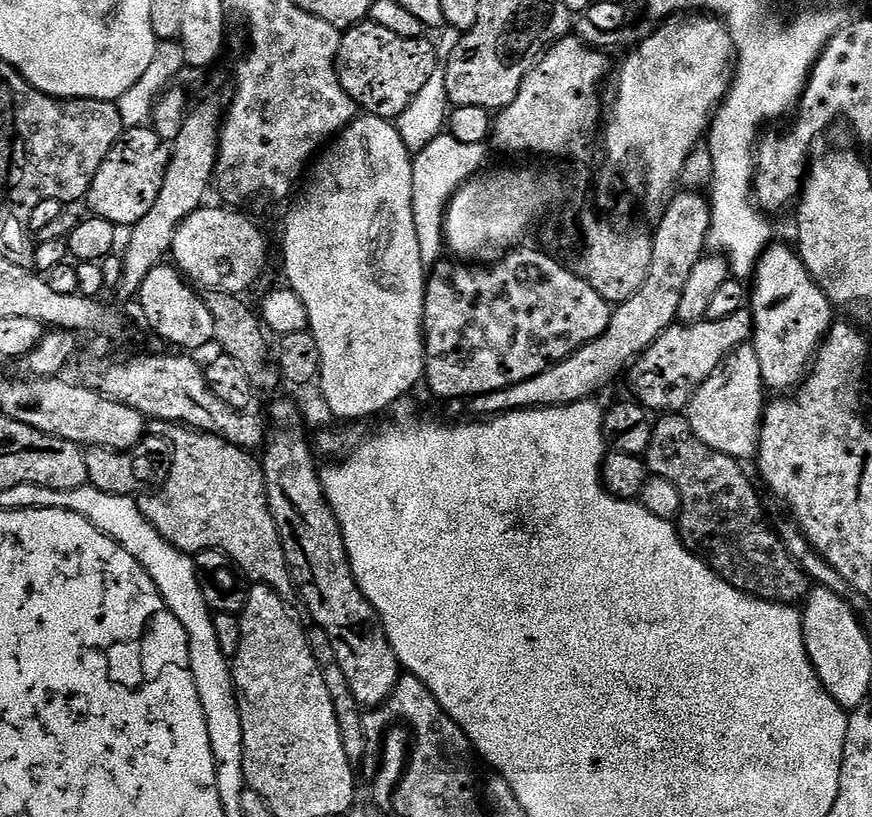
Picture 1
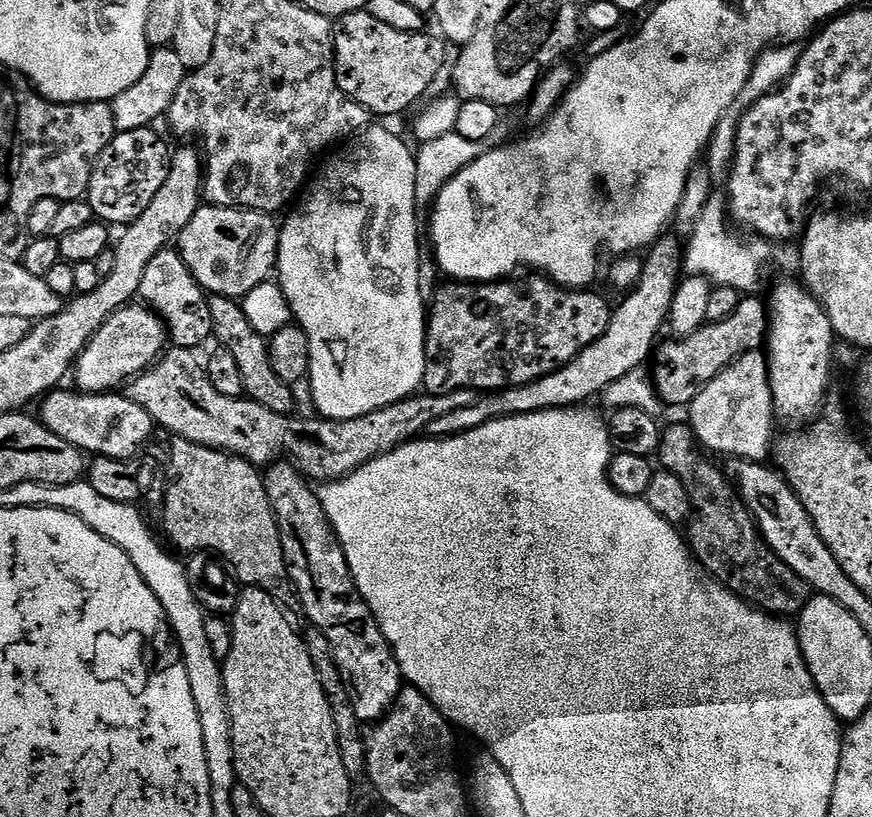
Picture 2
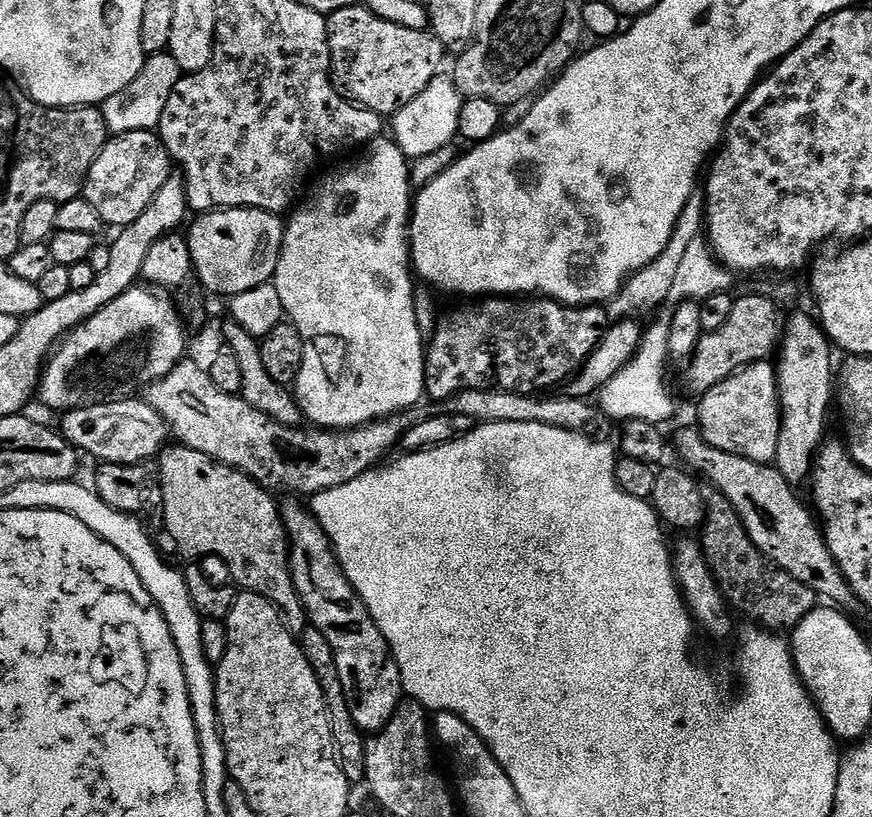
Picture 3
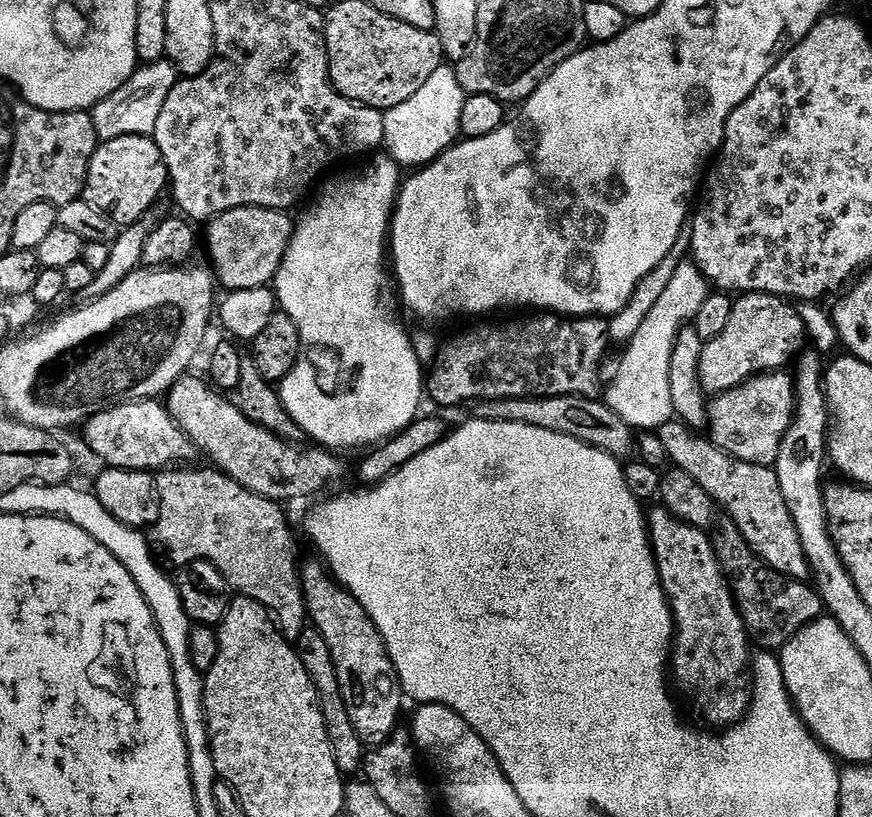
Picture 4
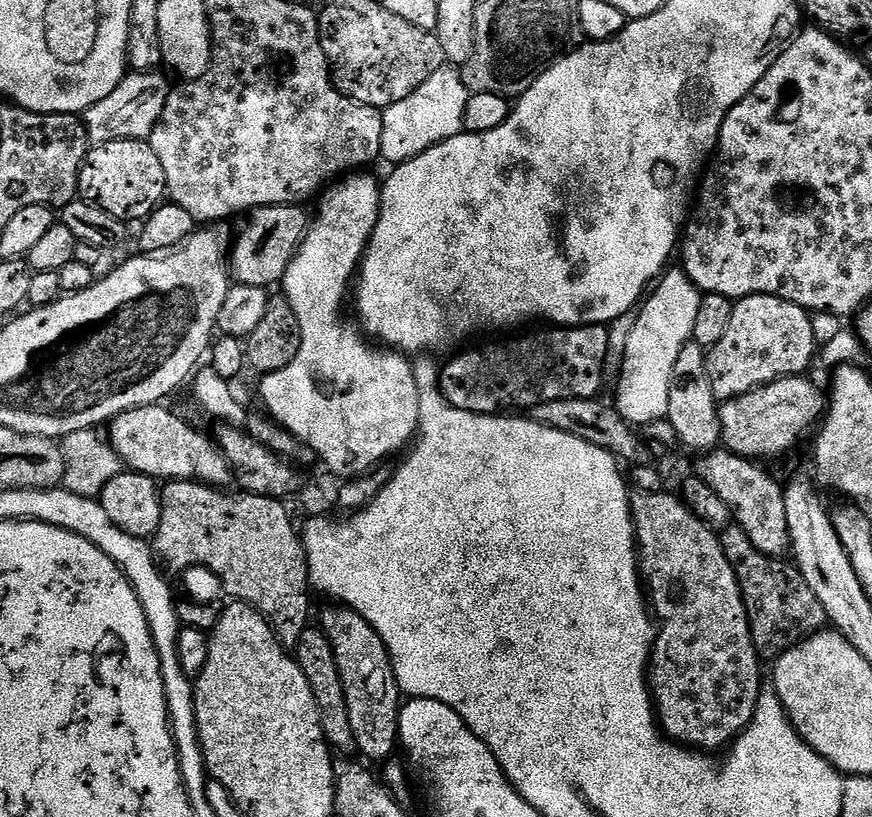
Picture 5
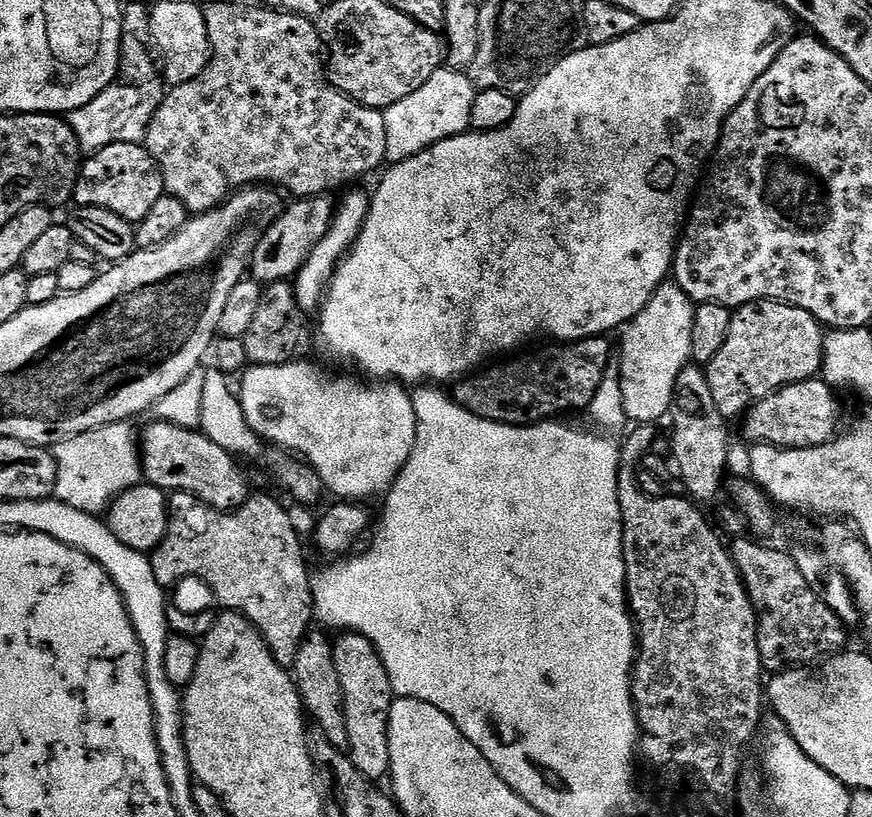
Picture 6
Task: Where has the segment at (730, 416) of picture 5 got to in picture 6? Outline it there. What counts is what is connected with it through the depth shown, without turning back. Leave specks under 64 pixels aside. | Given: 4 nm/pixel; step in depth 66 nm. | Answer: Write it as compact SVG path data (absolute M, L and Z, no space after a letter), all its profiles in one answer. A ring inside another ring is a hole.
M822 378L780 388L748 409L742 420L744 436L752 444L773 444L779 448L817 448L819 444L828 444L841 431L840 400L835 395L839 396Z

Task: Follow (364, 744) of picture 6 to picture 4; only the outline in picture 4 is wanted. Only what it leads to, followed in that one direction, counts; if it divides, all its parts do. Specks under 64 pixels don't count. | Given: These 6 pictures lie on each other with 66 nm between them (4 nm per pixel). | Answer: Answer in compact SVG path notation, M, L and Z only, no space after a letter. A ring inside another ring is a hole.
M319 559L303 565L300 585L304 588L304 601L308 607L308 619L311 627L316 628L326 638L330 654L334 654L334 670L338 670L338 686L358 730L358 738L369 749L375 750L392 739L400 720L400 707L406 704L404 689L400 686L400 675L386 650L386 642L374 626L370 614L351 596L335 576Z

